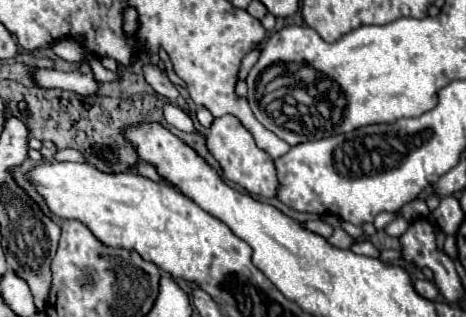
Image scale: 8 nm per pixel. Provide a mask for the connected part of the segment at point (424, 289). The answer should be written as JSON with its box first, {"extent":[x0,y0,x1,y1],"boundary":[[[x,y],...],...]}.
{"extent":[415,279,439,299],"boundary":[[[421,279],[421,281],[415,281],[415,291],[421,295],[421,297],[425,297],[425,299],[437,299],[437,295],[439,295],[439,291],[437,291],[437,287],[431,283],[431,281],[427,281],[427,279]]]}

